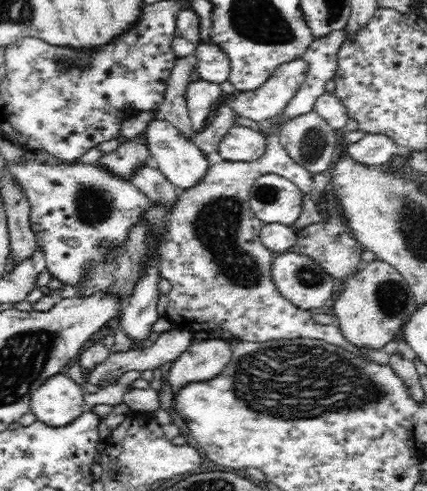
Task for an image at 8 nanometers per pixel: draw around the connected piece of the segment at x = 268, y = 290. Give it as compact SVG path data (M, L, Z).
M346 28L335 31L322 39L316 39L310 44L306 53L301 56L308 63L308 72L304 84L298 89L285 112L274 118L270 126L270 132L266 137L266 150L257 161L237 164L234 161L221 161L209 166L205 175L190 188L180 190L180 196L172 206L172 214L168 217L166 234L162 236L159 249L158 271L160 276L172 285L168 292L168 308L165 308L165 318L171 321L174 329L190 330L190 332L202 332L202 330L226 330L233 336L248 342L282 340L294 338L312 338L325 340L330 344L355 353L357 356L366 357L360 349L352 344L335 324L324 325L312 319L312 309L298 308L289 300L286 300L275 287L271 279L271 262L274 254L266 248L259 237L263 222L256 218L254 211L249 206L251 186L259 176L264 173L278 173L292 181L302 194L315 194L313 174L301 167L279 143L278 129L282 121L292 120L296 116L302 116L314 110L317 98L326 93L326 82L332 79L337 69L337 55L346 42Z

